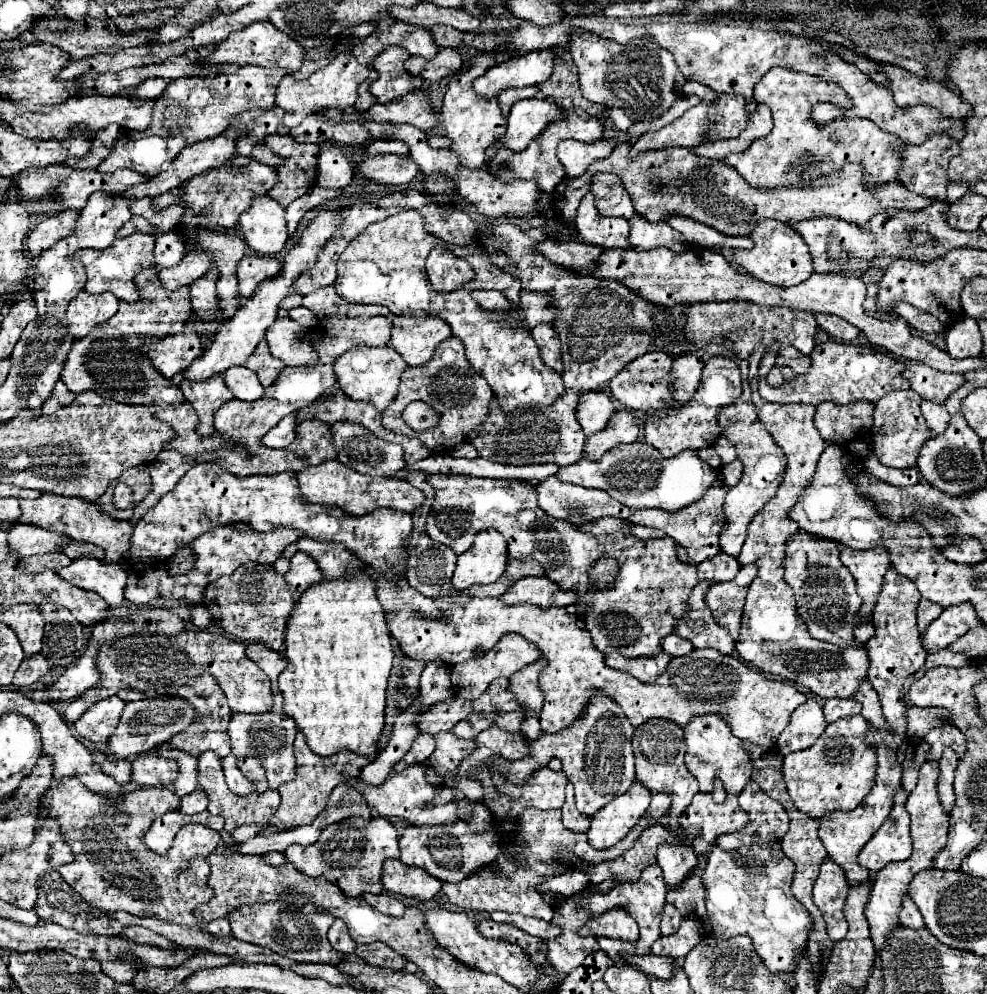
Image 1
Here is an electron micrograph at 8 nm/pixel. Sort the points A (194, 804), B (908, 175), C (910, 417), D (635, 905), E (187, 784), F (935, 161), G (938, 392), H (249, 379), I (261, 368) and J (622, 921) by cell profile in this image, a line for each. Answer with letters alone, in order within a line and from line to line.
A
B F
C
D
E
G
H
I
J

